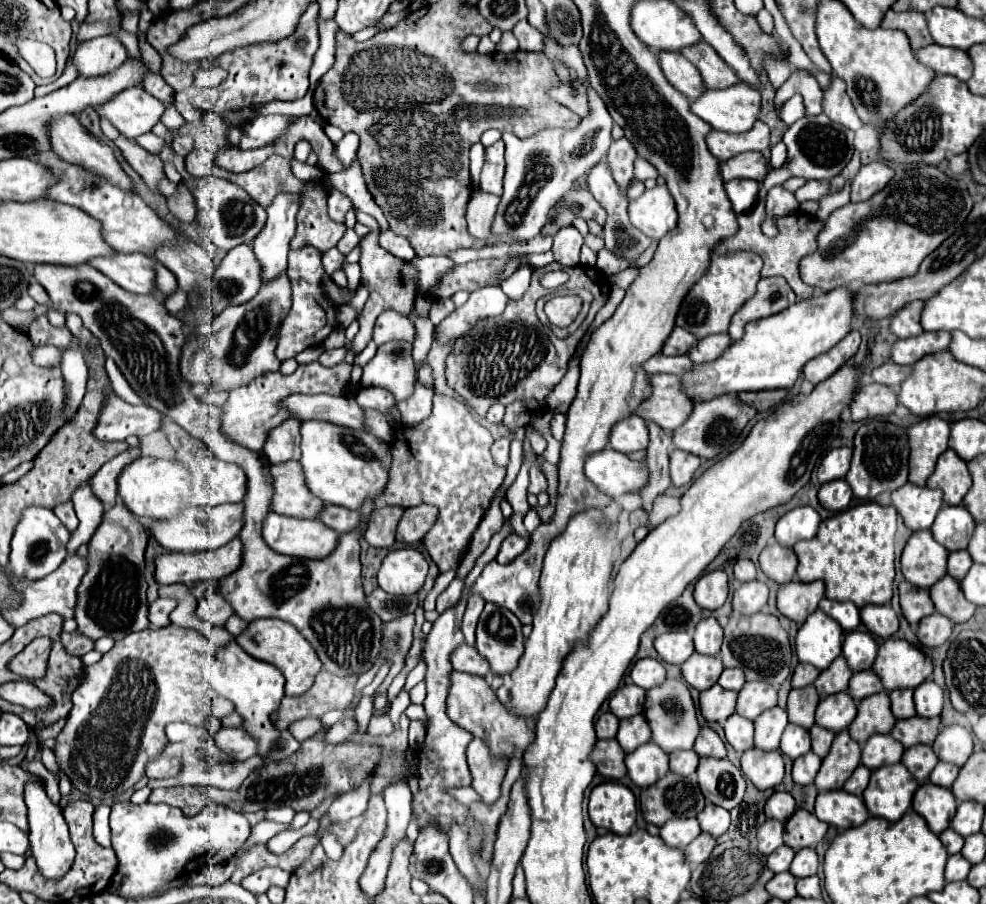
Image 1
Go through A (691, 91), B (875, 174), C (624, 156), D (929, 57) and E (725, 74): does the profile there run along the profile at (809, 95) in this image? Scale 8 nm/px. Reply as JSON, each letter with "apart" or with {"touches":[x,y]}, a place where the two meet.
{"A":"apart","B":"apart","C":"apart","D":"apart","E":"apart"}

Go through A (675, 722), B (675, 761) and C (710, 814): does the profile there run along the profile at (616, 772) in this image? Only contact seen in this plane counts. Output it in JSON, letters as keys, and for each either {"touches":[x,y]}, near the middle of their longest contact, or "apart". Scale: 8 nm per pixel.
{"A":"apart","B":"apart","C":"apart"}

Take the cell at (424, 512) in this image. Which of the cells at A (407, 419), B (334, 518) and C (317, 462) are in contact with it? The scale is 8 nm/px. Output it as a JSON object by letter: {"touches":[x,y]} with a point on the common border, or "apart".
{"A":"apart","B":"apart","C":"apart"}

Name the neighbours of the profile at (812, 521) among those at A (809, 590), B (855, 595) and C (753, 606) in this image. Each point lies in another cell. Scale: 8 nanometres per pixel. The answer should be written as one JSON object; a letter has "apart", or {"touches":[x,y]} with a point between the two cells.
{"A":"apart","B":{"touches":[809,538]},"C":"apart"}

